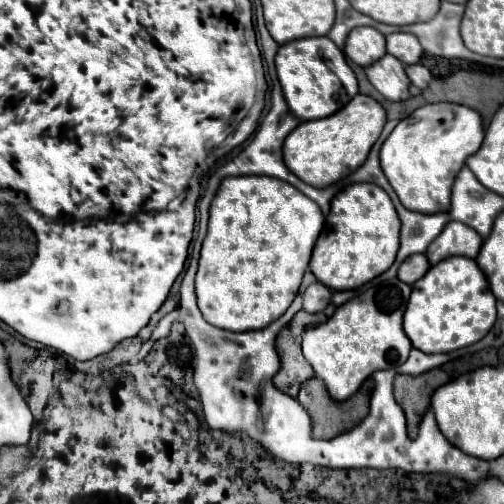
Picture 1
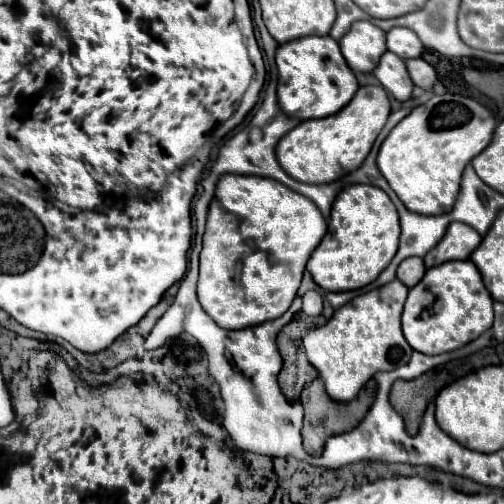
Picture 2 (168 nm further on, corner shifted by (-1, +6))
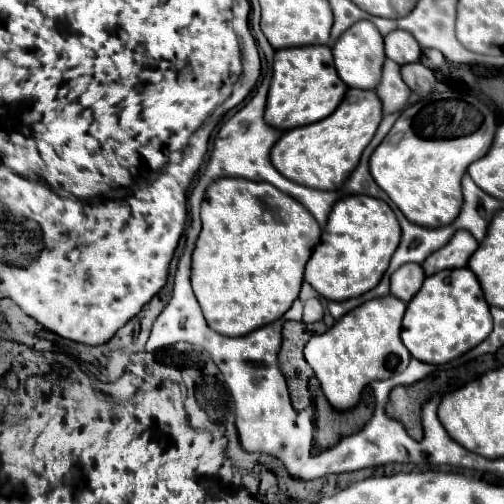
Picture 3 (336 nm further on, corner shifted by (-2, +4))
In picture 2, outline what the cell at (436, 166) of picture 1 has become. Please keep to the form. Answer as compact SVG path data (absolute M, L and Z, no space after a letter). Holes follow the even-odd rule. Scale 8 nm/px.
M452 93L434 95L390 131L378 151L376 165L406 209L420 215L450 213L464 167L488 147L494 129L496 119L478 101Z

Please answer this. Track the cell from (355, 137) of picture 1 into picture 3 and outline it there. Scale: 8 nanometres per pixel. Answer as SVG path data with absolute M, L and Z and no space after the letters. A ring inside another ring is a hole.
M349 89L343 103L329 117L305 127L285 131L271 149L271 163L283 177L299 185L327 191L339 189L351 171L359 165L359 157L371 143L381 119L383 105L379 103L375 91Z

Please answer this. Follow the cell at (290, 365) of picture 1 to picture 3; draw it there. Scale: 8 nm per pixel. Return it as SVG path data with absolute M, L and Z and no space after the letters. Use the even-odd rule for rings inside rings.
M287 321L283 325L283 345L279 351L279 365L287 379L287 387L291 393L291 403L297 411L303 411L311 405L307 383L313 377L313 371L309 369L303 347L315 333L325 333L327 325L323 321L319 323L303 323L303 321Z

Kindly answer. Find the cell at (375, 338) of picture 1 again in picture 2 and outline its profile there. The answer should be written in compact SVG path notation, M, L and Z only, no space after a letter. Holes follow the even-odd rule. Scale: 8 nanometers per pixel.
M394 279L384 287L358 295L350 303L336 309L334 317L324 327L314 327L304 335L302 345L306 357L318 369L326 393L334 401L352 401L374 373L392 371L410 361L412 347L404 341L400 329L400 315L406 295L408 287Z

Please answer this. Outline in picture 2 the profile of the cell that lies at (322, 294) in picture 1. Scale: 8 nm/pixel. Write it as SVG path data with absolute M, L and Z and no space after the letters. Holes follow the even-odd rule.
M308 291L304 297L304 313L306 315L320 315L322 313L322 295L318 291Z

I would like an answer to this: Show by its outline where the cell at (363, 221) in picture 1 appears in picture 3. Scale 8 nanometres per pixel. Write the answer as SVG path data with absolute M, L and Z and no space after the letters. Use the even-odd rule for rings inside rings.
M347 195L339 199L323 229L321 243L315 247L307 267L305 281L325 299L343 301L373 289L389 267L391 255L399 245L399 221L393 209L369 195Z

